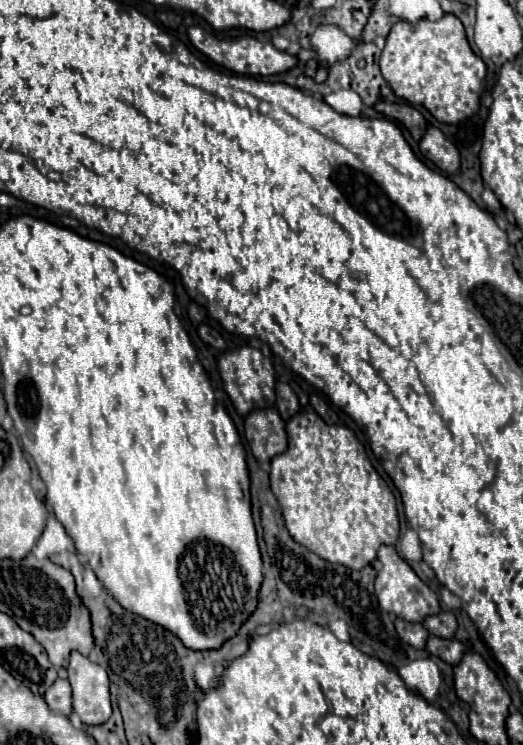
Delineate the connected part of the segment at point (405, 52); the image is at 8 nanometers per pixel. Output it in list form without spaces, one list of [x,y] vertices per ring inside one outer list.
[[[444,14],[436,22],[396,22],[382,50],[380,70],[398,98],[424,106],[438,122],[456,124],[478,112],[486,64],[472,52],[464,26],[454,14]]]

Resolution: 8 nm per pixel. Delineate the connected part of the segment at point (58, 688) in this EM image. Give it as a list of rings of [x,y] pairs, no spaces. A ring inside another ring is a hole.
[[[58,678],[58,680],[46,690],[44,700],[46,700],[46,704],[48,704],[48,708],[50,708],[52,712],[60,712],[60,714],[68,716],[70,710],[72,710],[72,694],[70,694],[70,684],[68,684],[68,680]]]

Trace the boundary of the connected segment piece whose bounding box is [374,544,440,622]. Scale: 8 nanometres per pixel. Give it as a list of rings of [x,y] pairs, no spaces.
[[[380,546],[378,550],[378,560],[382,562],[382,570],[376,576],[374,588],[376,588],[376,598],[382,610],[392,612],[408,622],[422,622],[426,616],[438,614],[440,612],[440,602],[438,596],[416,576],[416,572],[398,556],[394,546]]]

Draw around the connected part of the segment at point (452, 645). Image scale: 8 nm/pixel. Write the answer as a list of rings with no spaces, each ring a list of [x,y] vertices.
[[[430,636],[428,642],[426,642],[426,650],[432,656],[438,656],[448,664],[458,664],[466,646],[458,640],[444,640],[444,638],[438,638],[438,636]]]

